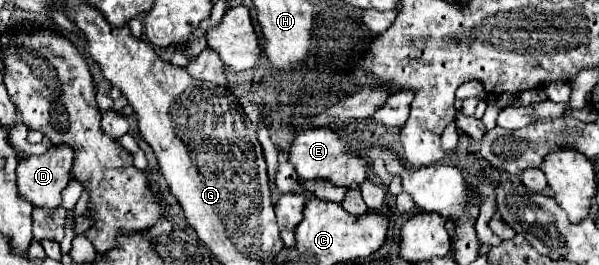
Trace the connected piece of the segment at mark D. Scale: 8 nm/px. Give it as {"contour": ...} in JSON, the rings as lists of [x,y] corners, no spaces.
{"contour":[[[51,146],[41,156],[29,156],[25,160],[19,160],[19,166],[17,166],[19,196],[31,202],[35,208],[55,210],[61,204],[61,190],[71,180],[71,174],[69,174],[71,164],[73,164],[73,150],[69,150],[69,146]]]}

